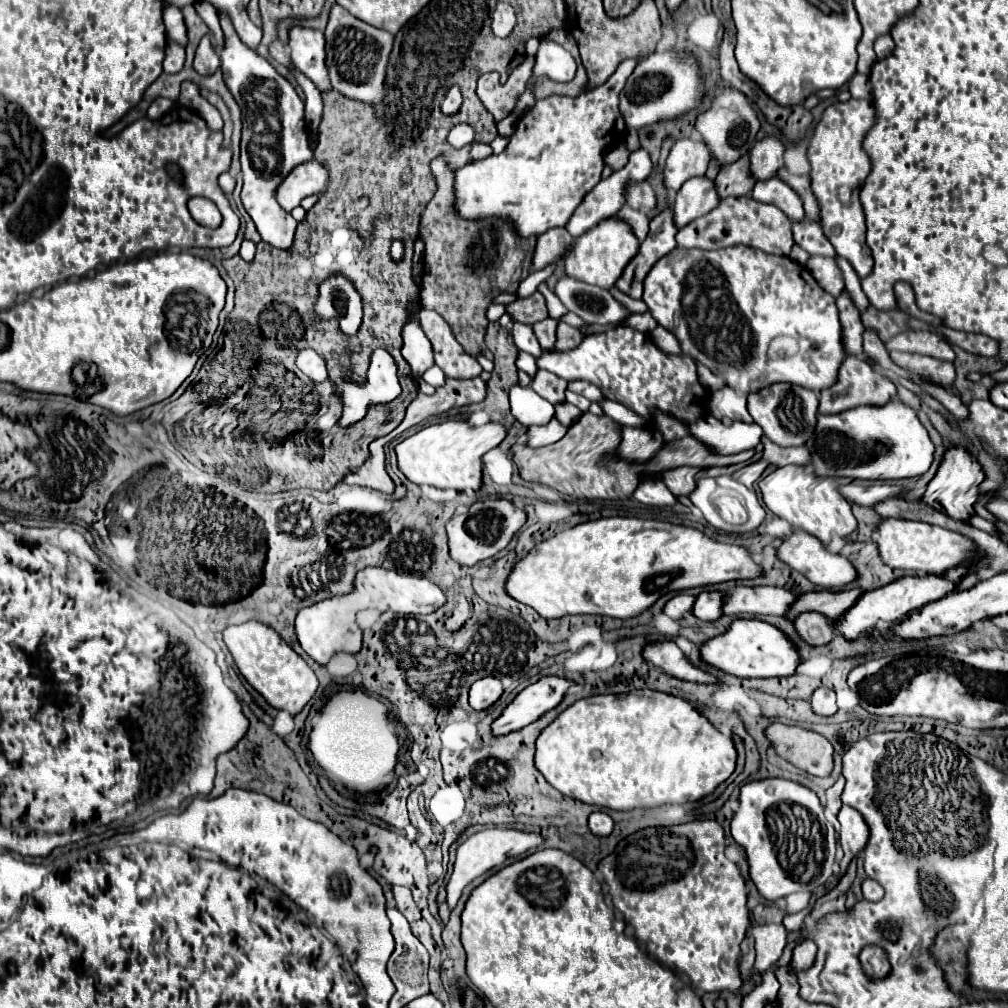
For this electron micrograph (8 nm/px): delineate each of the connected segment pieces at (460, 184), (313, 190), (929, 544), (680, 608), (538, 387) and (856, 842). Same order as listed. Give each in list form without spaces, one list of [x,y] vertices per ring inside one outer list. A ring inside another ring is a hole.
[[[636,58],[624,60],[618,70],[608,78],[606,84],[596,86],[576,98],[568,96],[548,96],[544,100],[538,100],[536,106],[526,112],[516,132],[512,134],[512,140],[508,142],[506,150],[502,154],[492,154],[484,158],[482,166],[478,162],[470,162],[464,168],[456,170],[456,210],[462,218],[486,218],[486,216],[502,216],[508,218],[520,236],[532,236],[542,234],[550,228],[562,228],[568,224],[574,210],[580,206],[584,196],[600,182],[602,178],[602,152],[612,146],[616,140],[622,140],[622,134],[626,132],[626,124],[618,110],[618,96],[632,74],[634,66],[638,64]]]
[[[316,160],[304,162],[296,166],[288,178],[280,184],[278,202],[280,206],[290,212],[296,208],[306,196],[318,196],[328,188],[328,166]]]
[[[886,518],[880,522],[876,532],[876,544],[880,550],[882,560],[900,570],[912,570],[918,574],[936,574],[944,576],[948,570],[958,566],[968,566],[968,574],[976,574],[982,568],[986,568],[986,552],[972,542],[970,538],[950,532],[940,526],[932,526],[926,522],[914,522],[914,520],[898,520],[898,518]]]
[[[680,592],[680,594],[676,594],[676,596],[664,606],[664,614],[668,614],[668,616],[674,618],[674,620],[680,620],[680,618],[684,618],[684,614],[692,612],[694,600],[696,600],[694,594]]]
[[[540,370],[536,374],[536,378],[532,380],[532,388],[536,394],[540,394],[544,400],[548,400],[550,404],[560,404],[564,402],[564,392],[566,392],[566,384],[560,376],[556,374],[548,374],[546,370]]]
[[[842,806],[838,812],[838,820],[842,824],[840,828],[840,844],[844,850],[844,856],[858,856],[860,850],[866,848],[868,836],[870,836],[870,828],[866,824],[866,820],[862,818],[862,814],[852,808],[852,806]]]

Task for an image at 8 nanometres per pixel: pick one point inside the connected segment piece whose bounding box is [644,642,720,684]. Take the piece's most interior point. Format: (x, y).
(666, 655)

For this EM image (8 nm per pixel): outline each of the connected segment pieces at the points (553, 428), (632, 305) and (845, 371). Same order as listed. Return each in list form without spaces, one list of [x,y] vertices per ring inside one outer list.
[[[552,418],[548,424],[544,424],[544,426],[532,426],[532,428],[528,428],[528,434],[530,434],[530,442],[526,442],[526,444],[530,444],[530,446],[546,446],[546,444],[554,444],[554,442],[558,442],[564,434],[566,434],[566,426],[562,426],[556,418]]]
[[[612,288],[610,292],[612,292],[612,296],[614,296],[616,300],[620,300],[620,302],[622,302],[622,304],[624,304],[624,306],[626,306],[626,308],[632,312],[632,314],[644,314],[644,312],[648,310],[648,308],[646,308],[646,304],[644,304],[642,300],[630,300],[628,296],[620,294],[616,288]]]
[[[848,356],[840,368],[838,382],[820,392],[820,414],[838,414],[856,406],[870,406],[870,404],[886,404],[896,396],[896,386],[890,378],[882,376],[866,362],[864,356]]]

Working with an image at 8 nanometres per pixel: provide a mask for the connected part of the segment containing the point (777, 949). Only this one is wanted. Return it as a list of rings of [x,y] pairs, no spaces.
[[[782,924],[754,928],[756,972],[764,974],[770,966],[774,966],[778,962],[778,958],[782,956],[782,950],[786,946],[786,938],[788,938],[788,930]]]

